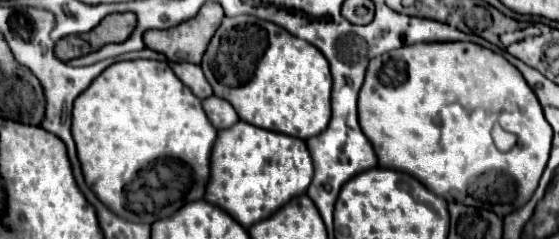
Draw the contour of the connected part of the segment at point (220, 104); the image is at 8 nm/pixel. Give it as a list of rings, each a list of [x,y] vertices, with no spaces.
[[[216,95],[204,99],[202,105],[204,105],[204,111],[206,111],[208,119],[212,121],[212,125],[216,129],[228,129],[228,127],[232,127],[234,123],[240,121],[236,109],[228,101],[224,101],[224,99],[216,97]]]

